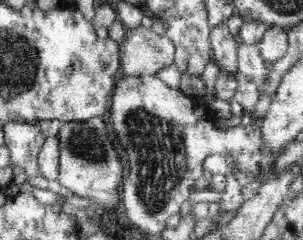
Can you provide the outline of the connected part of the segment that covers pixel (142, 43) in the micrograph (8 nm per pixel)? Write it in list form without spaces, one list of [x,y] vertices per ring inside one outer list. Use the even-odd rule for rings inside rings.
[[[137,26],[135,30],[127,32],[127,44],[120,46],[121,73],[125,76],[156,75],[161,68],[151,68],[155,60],[163,56],[163,68],[174,64],[175,45],[169,36],[160,36],[157,32]],[[123,64],[145,64],[141,68],[123,68]]]

